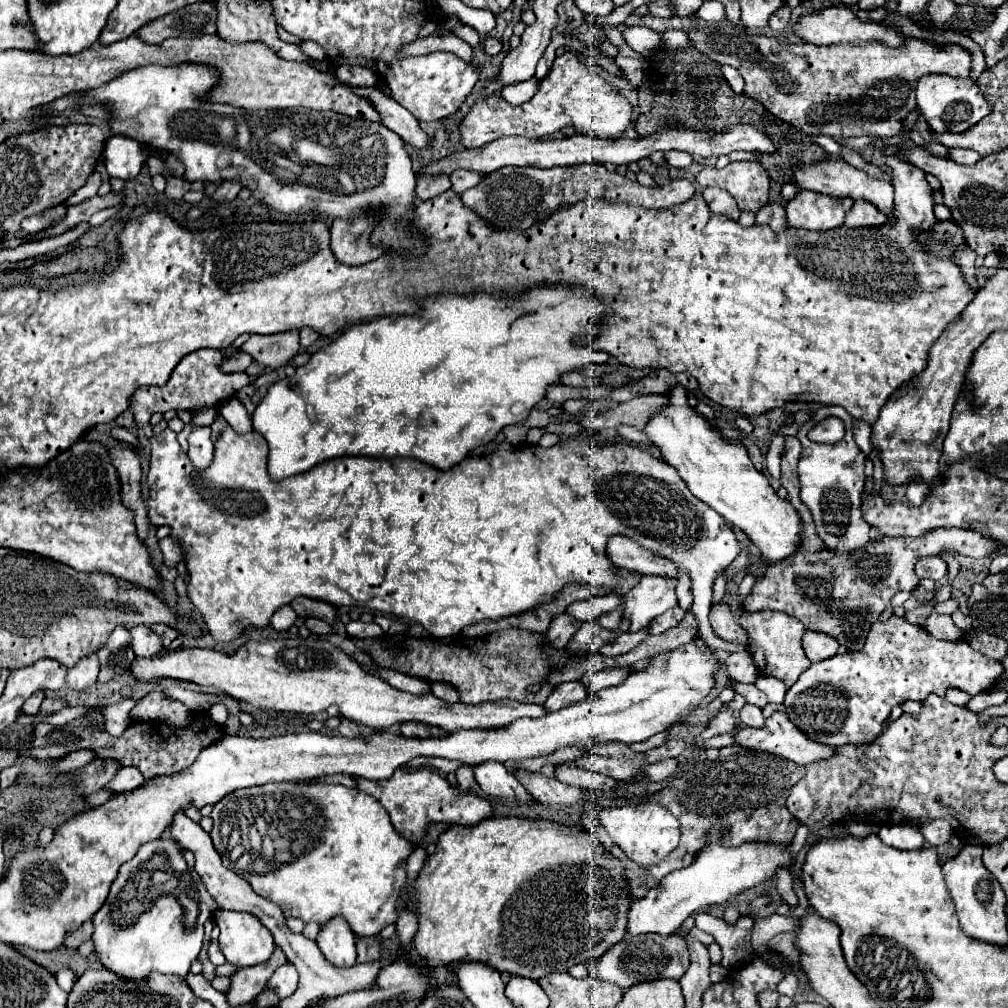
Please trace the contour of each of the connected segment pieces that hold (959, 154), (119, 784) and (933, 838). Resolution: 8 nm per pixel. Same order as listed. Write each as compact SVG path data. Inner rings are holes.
M948 149L948 153L950 153L950 159L960 165L976 165L976 161L980 159L976 151L968 151L968 149Z
M122 767L122 769L118 769L118 773L112 777L112 781L106 783L104 789L114 791L114 793L118 793L118 791L132 791L132 789L140 787L142 783L144 783L144 777L142 777L142 773L140 773L138 769Z
M928 819L928 821L922 821L922 823L918 823L918 829L924 835L926 843L930 843L932 847L942 847L952 837L952 827L944 819Z

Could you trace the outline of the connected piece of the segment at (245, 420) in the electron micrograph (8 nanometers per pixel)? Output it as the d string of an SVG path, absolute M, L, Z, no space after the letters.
M236 397L228 399L228 403L222 405L220 415L228 421L230 427L236 429L236 433L248 433L252 429L252 417Z

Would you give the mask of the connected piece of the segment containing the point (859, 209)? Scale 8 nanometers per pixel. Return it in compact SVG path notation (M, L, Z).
M856 199L852 209L846 213L846 227L868 227L868 225L882 225L888 217L876 209L870 201Z

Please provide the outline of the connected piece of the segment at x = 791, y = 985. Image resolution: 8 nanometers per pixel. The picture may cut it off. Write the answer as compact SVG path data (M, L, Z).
M788 973L788 975L780 981L780 985L778 985L780 995L786 995L786 997L790 997L790 999L796 995L796 989L798 989L798 977L792 975L792 973Z

